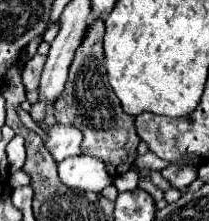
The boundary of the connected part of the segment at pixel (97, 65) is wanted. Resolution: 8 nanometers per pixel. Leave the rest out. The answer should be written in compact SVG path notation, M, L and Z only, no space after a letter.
M103 19L91 21L81 45L77 47L75 59L69 67L69 79L65 83L65 89L61 97L55 101L53 109L59 123L81 129L83 153L103 159L107 171L113 173L113 177L119 177L129 169L133 169L141 139L135 131L135 117L129 117L121 109L121 101L117 101L117 95L109 89L109 79L105 73L105 55L103 55L103 33L105 33Z

